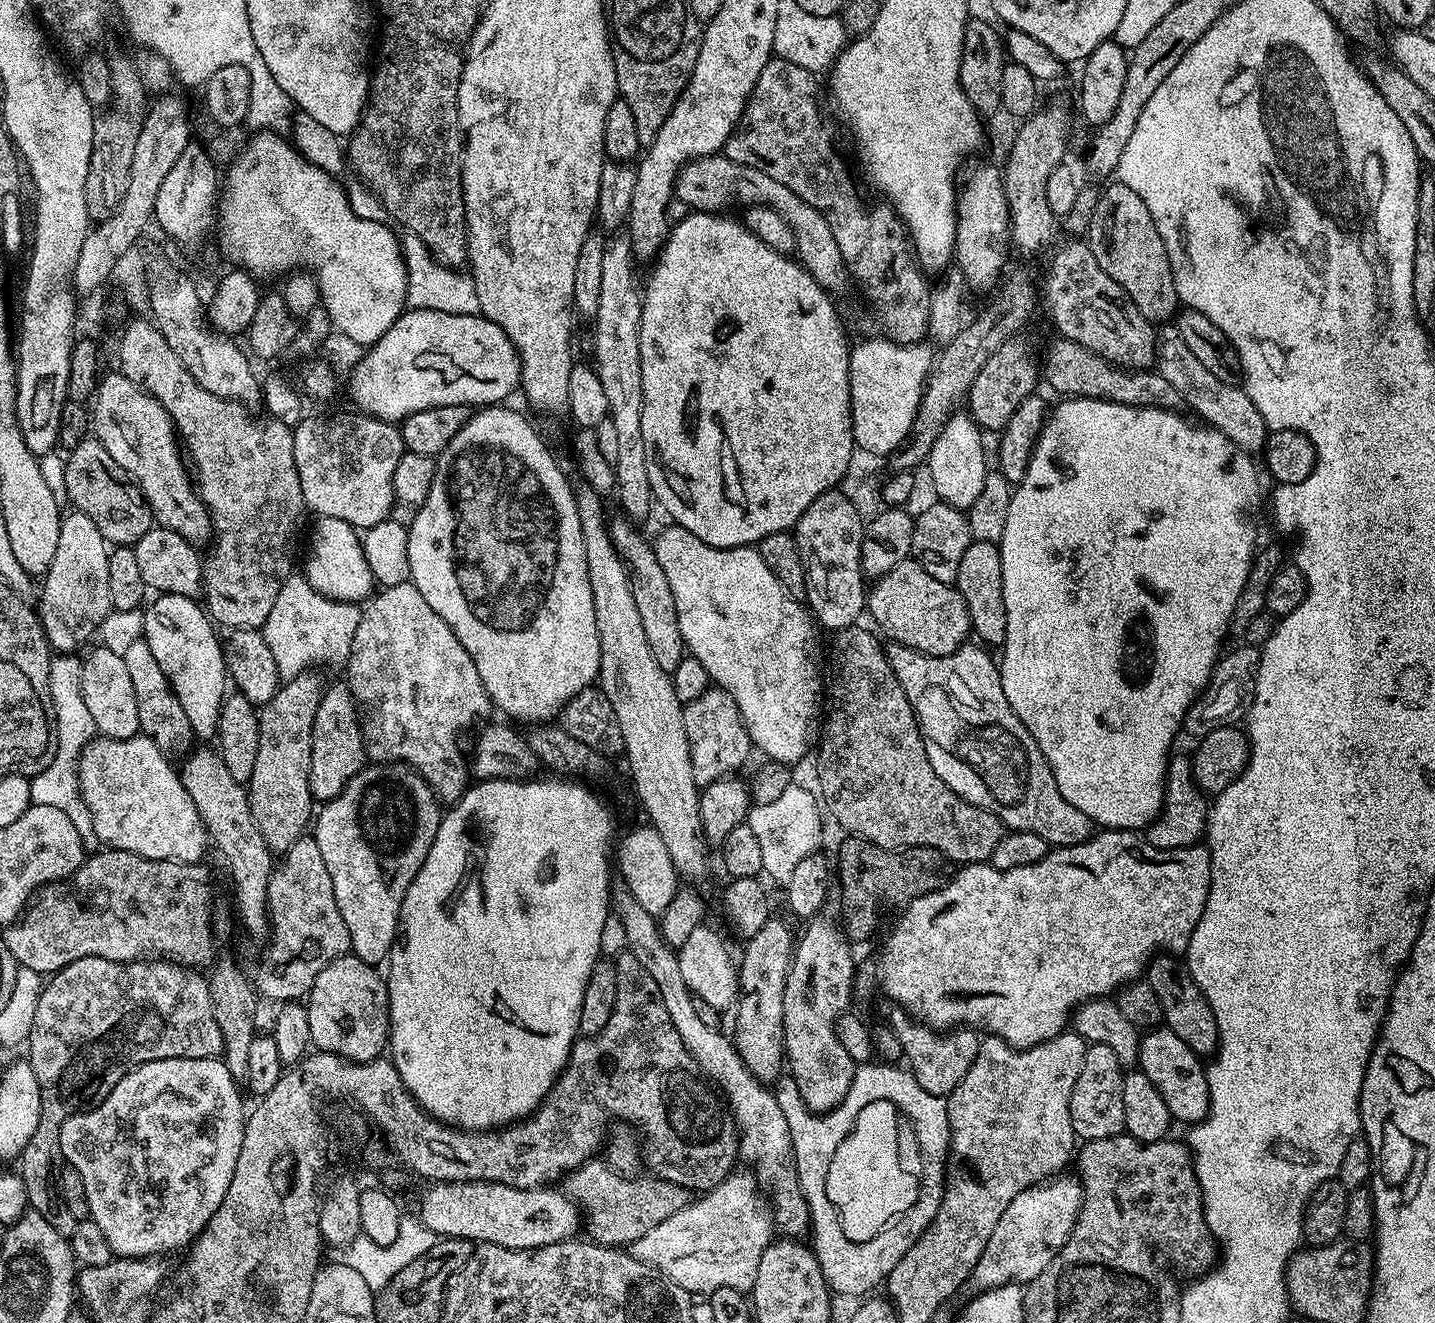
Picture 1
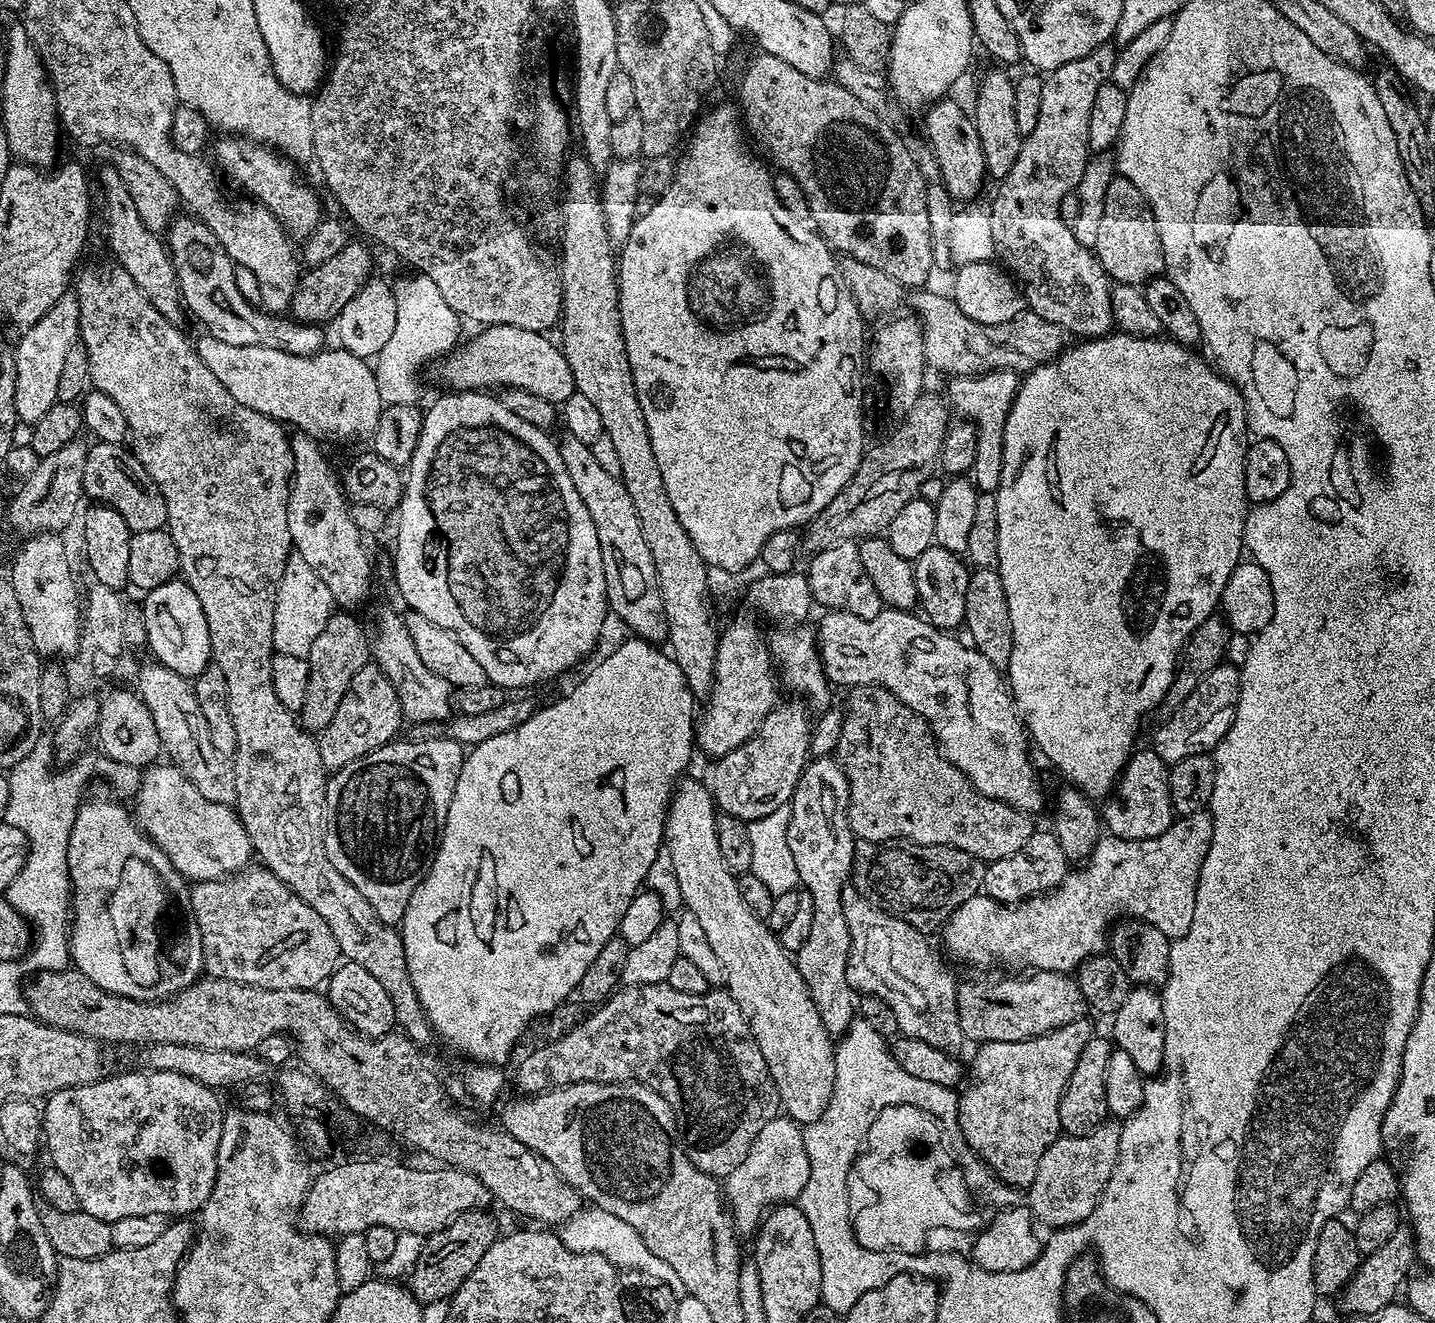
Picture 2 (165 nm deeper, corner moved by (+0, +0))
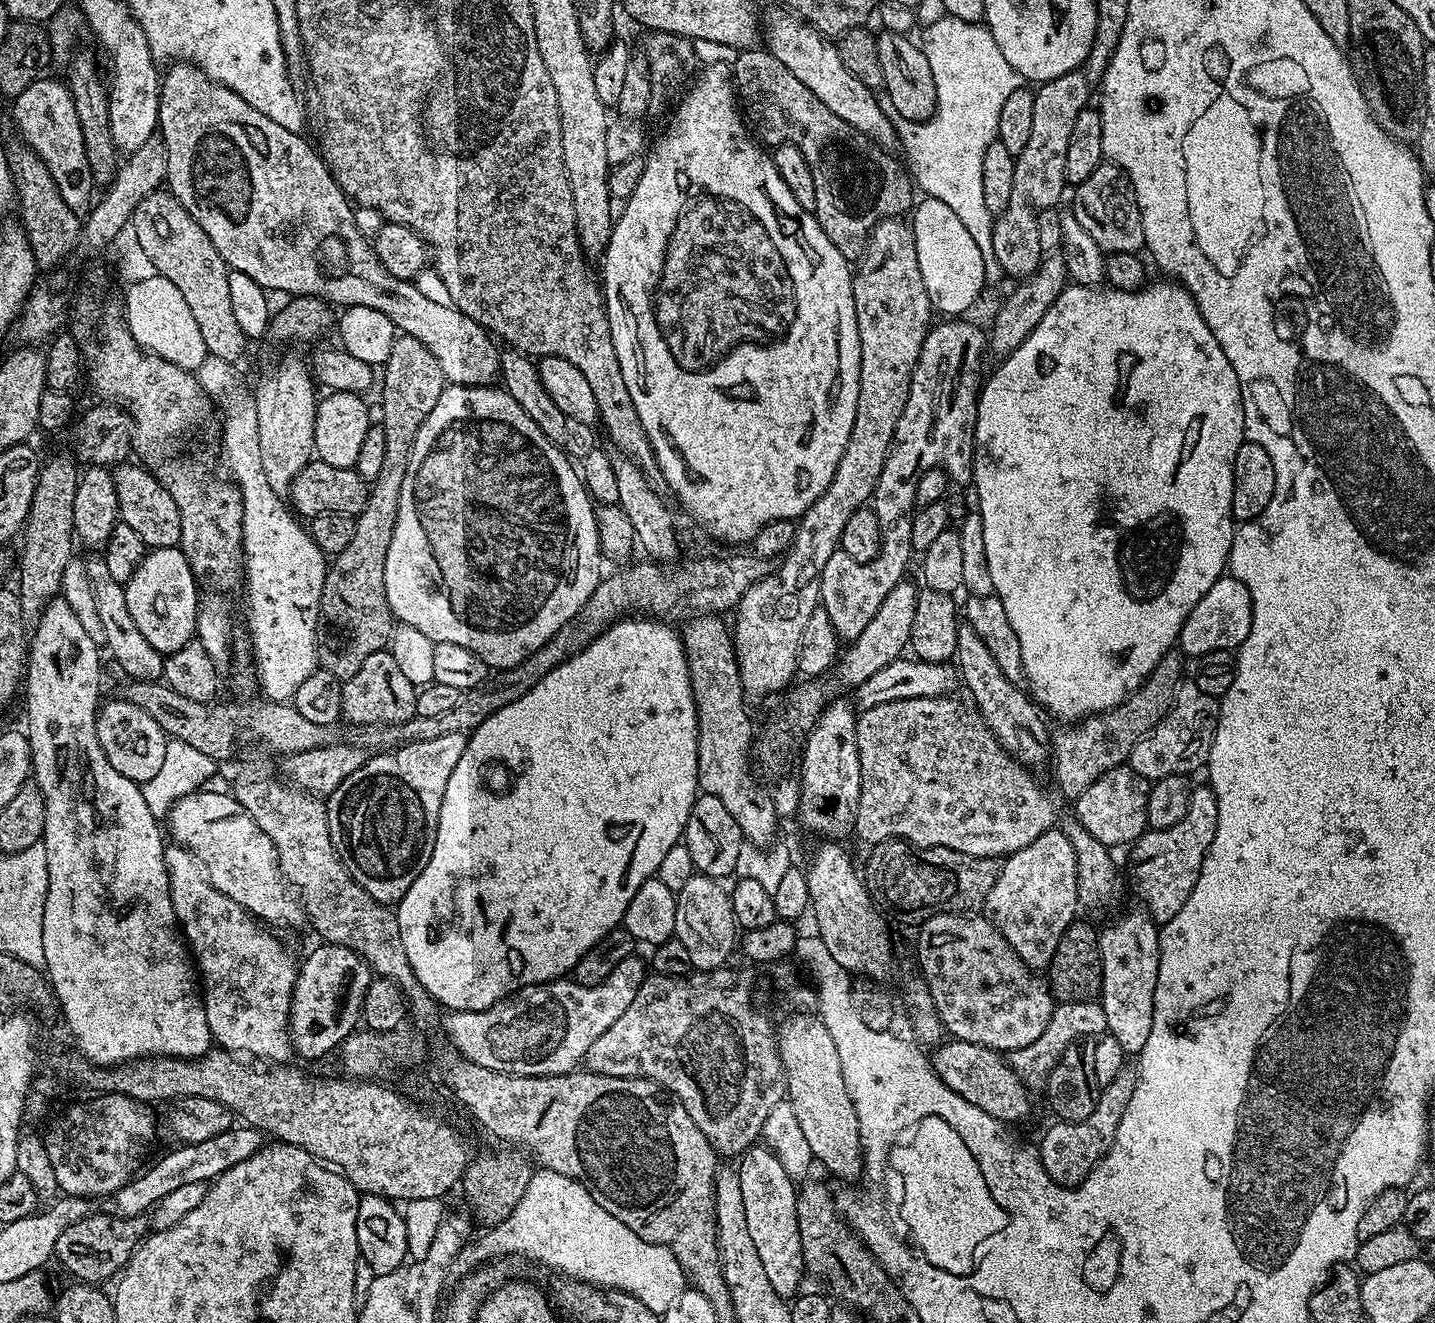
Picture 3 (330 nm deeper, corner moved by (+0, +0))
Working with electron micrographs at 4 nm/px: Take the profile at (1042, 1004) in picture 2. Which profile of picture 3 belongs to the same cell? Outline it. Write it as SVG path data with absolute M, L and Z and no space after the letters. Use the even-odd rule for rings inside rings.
M943 912L941 916L923 921L919 928L920 933L916 936L916 960L920 963L918 972L928 984L941 1025L949 1037L994 1048L1001 1054L1011 1054L1022 1046L1030 1046L1030 1042L1046 1030L1054 1007L1048 981L1027 968L991 920L980 914Z

